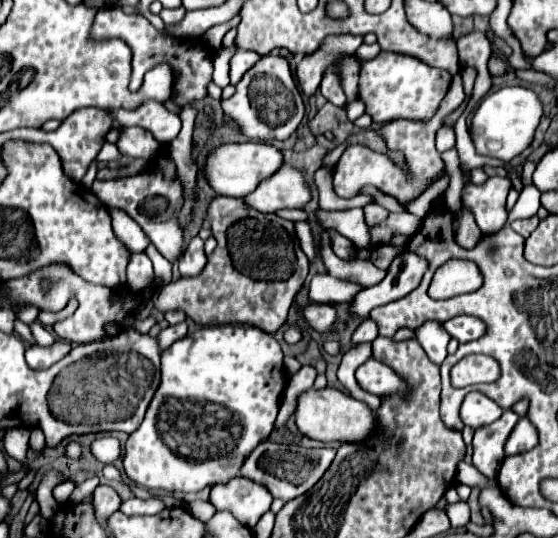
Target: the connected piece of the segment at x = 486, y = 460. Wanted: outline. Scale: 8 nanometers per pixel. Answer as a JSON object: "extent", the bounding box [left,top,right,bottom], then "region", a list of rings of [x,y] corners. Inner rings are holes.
{"extent":[474,409,518,477],"region":[[[508,409],[498,421],[478,429],[474,433],[474,467],[486,475],[486,477],[496,477],[500,463],[504,461],[506,453],[504,453],[504,443],[508,439],[508,435],[512,433],[514,425],[518,423],[518,415]]]}

